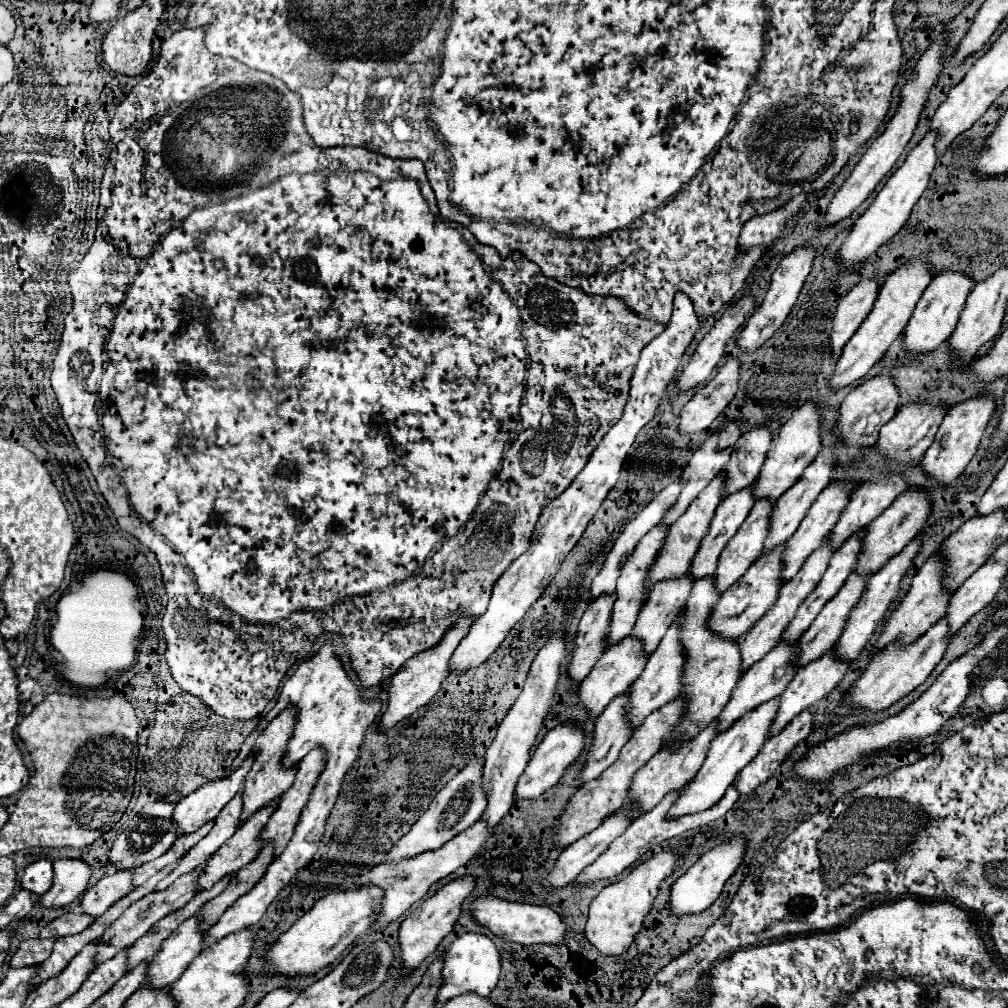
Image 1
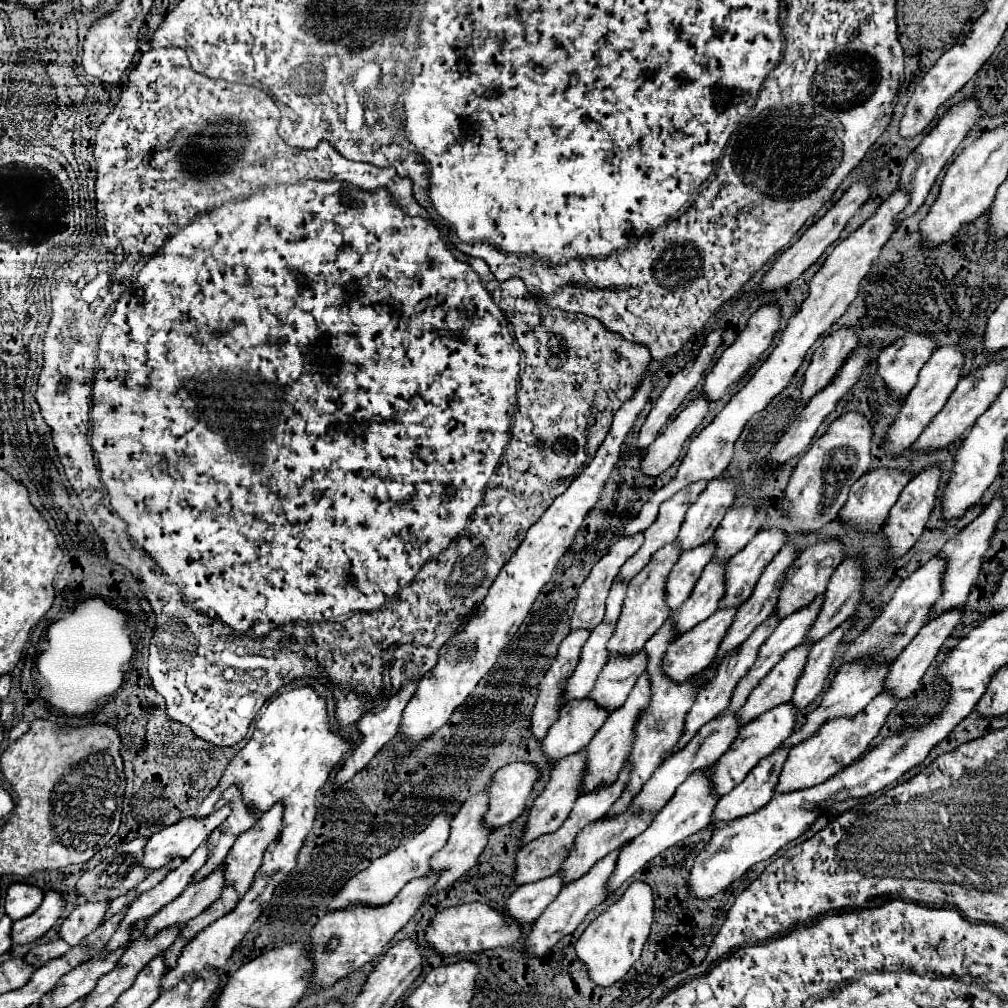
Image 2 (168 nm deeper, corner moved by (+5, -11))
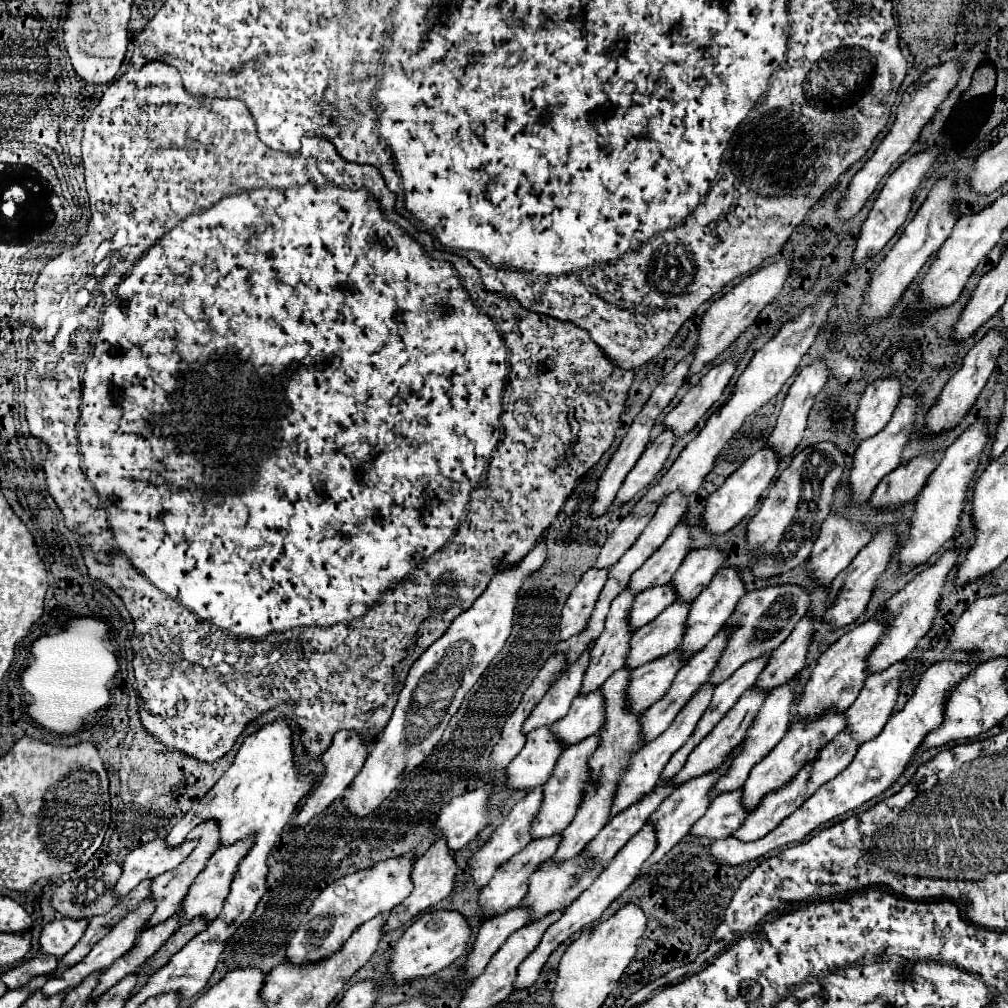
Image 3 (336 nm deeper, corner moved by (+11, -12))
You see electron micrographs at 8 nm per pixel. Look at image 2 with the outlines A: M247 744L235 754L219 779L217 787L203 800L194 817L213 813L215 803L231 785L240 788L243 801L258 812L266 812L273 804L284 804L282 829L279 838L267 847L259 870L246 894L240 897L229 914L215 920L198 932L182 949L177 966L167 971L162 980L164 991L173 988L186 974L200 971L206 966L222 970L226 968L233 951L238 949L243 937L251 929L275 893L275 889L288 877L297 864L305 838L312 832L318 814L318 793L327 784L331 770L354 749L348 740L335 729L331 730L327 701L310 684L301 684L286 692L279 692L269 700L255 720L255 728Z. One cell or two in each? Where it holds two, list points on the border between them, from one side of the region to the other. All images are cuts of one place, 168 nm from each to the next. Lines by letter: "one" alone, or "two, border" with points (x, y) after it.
A: one

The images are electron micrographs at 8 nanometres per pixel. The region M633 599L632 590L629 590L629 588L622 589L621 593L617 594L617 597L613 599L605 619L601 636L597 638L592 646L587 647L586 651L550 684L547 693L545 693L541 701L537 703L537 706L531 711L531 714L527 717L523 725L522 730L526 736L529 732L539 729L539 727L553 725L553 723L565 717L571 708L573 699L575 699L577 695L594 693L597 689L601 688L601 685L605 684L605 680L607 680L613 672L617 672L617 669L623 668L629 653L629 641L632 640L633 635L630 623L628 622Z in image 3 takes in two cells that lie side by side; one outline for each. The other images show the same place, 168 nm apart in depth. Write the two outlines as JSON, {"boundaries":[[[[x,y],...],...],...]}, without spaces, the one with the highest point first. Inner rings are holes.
{"boundaries":[[[[625,588],[622,589],[621,593],[617,594],[617,597],[611,602],[601,636],[592,644],[590,661],[585,675],[583,676],[580,695],[594,693],[597,689],[601,688],[601,685],[605,684],[605,680],[607,680],[613,672],[617,672],[617,669],[623,668],[629,653],[629,641],[632,640],[633,635],[630,623],[628,622],[629,612],[632,610],[633,599],[632,590]]],[[[592,646],[587,647],[586,651],[569,665],[569,668],[560,673],[558,678],[550,684],[547,693],[537,703],[523,725],[522,730],[526,736],[539,727],[553,725],[567,715],[573,699],[580,694],[583,676],[590,661],[591,649]]]]}

